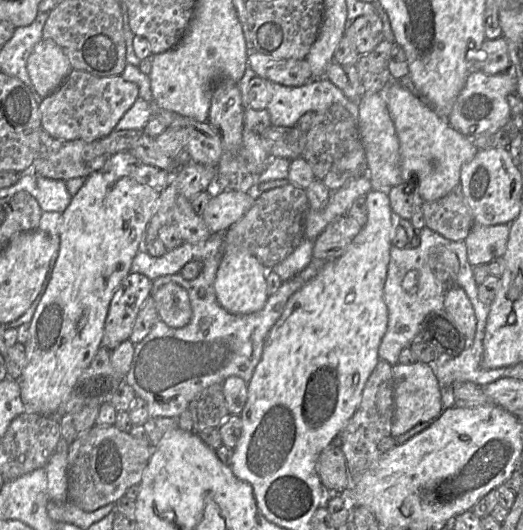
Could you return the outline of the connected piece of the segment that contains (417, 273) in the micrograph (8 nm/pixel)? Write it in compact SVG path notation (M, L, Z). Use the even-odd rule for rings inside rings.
M396 217L396 221L406 230L408 244L418 234L420 245L417 248L410 248L408 246L402 249L394 246L391 247L384 285L384 300L388 309L388 321L386 332L378 350L379 358L389 362L392 367L395 366L398 363L402 349L410 347L413 338L420 331L420 325L425 316L432 311L444 309L444 297L448 288L444 287L434 278L428 264L430 250L435 246L445 246L453 251L459 259L460 270L455 286L462 288L466 292L473 306L476 317L476 333L474 339L480 340L480 344L483 347L490 305L483 303L478 297L478 285L475 282L473 274L474 267L469 263L465 240L449 240L427 227L417 232L410 220Z

